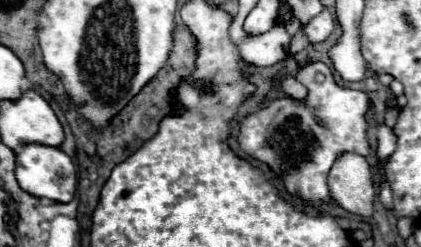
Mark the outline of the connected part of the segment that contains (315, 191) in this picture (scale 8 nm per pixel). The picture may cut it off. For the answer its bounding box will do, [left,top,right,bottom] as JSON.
[239,62,371,204]

